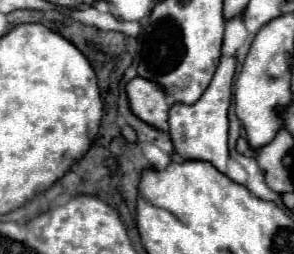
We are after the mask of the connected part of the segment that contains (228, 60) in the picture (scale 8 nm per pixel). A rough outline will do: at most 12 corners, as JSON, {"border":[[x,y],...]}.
{"border":[[223,55],[193,105],[175,103],[169,133],[183,159],[229,159],[235,55]]}

